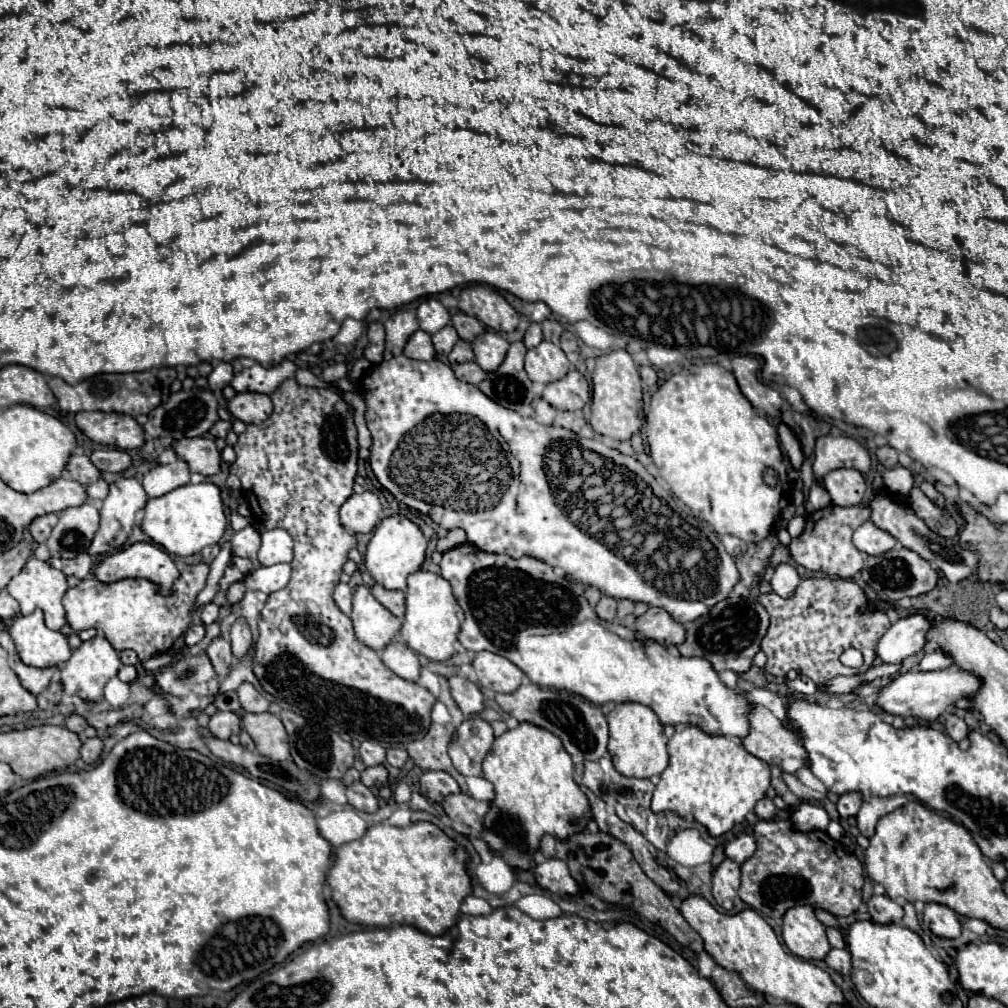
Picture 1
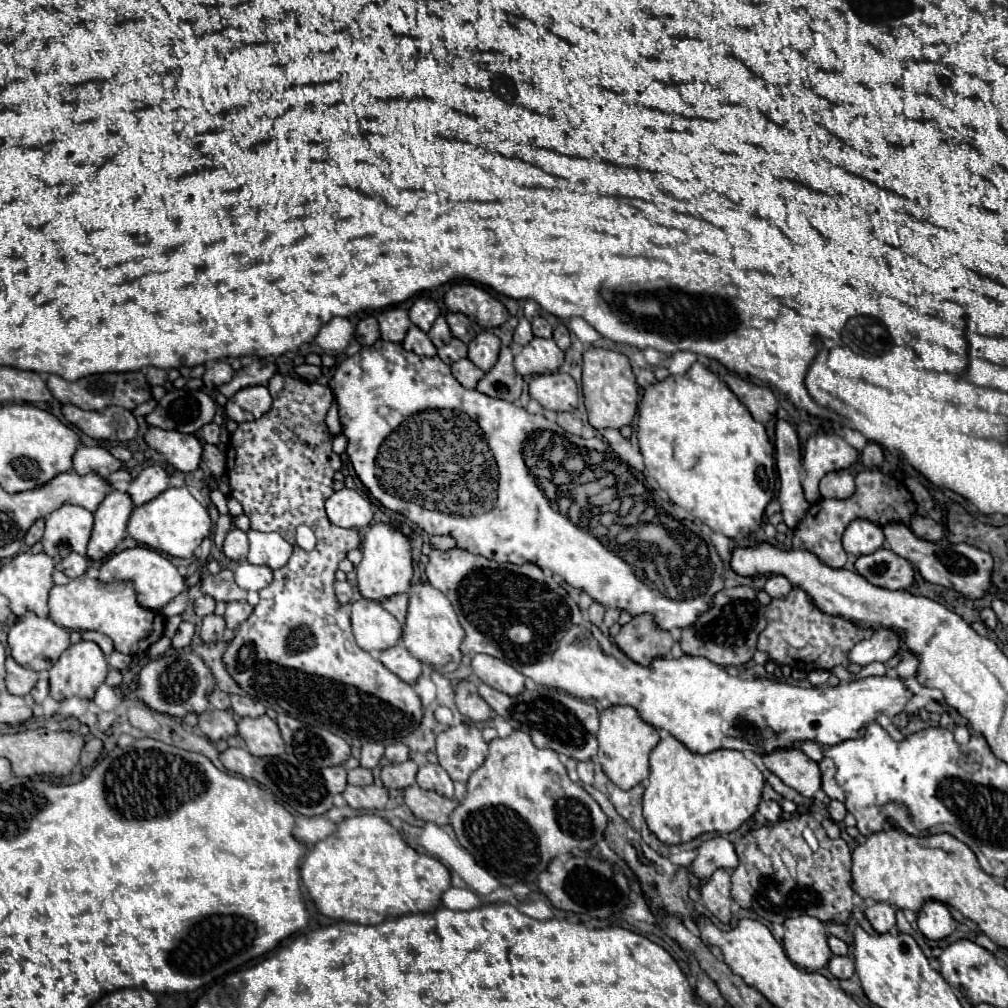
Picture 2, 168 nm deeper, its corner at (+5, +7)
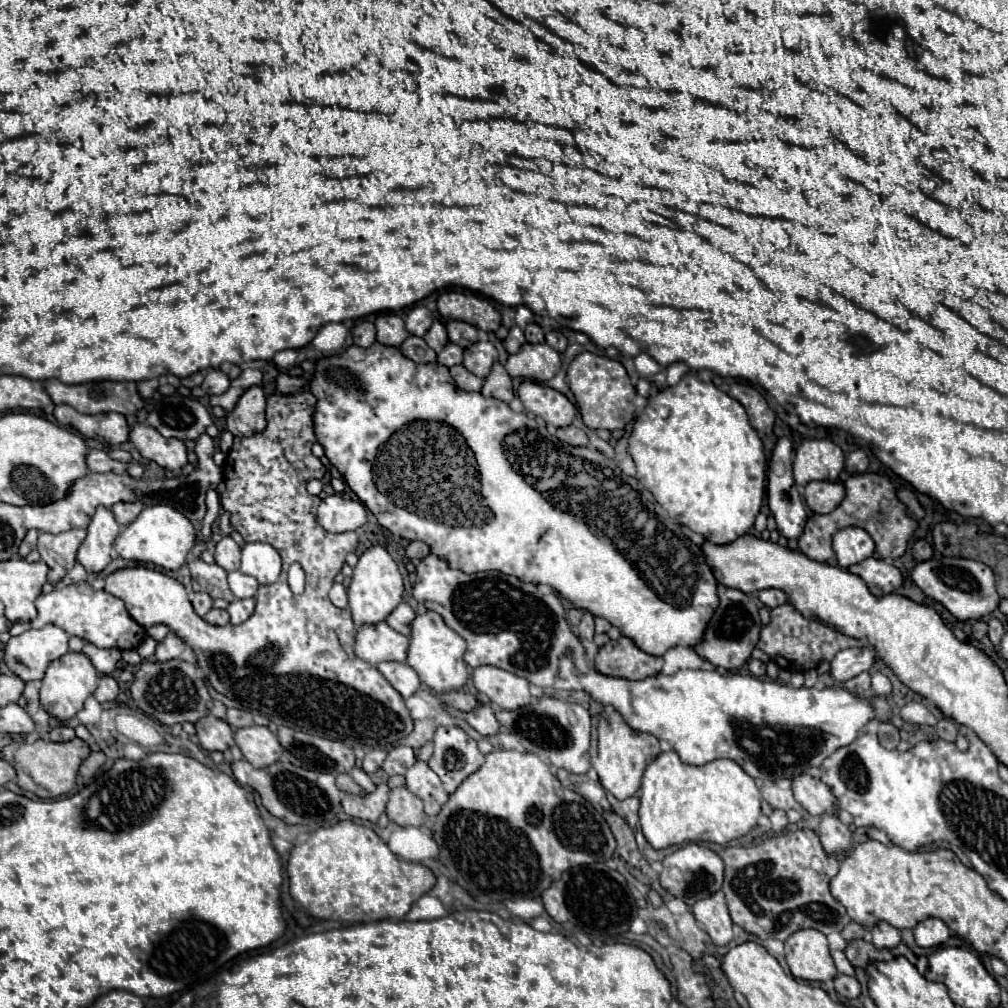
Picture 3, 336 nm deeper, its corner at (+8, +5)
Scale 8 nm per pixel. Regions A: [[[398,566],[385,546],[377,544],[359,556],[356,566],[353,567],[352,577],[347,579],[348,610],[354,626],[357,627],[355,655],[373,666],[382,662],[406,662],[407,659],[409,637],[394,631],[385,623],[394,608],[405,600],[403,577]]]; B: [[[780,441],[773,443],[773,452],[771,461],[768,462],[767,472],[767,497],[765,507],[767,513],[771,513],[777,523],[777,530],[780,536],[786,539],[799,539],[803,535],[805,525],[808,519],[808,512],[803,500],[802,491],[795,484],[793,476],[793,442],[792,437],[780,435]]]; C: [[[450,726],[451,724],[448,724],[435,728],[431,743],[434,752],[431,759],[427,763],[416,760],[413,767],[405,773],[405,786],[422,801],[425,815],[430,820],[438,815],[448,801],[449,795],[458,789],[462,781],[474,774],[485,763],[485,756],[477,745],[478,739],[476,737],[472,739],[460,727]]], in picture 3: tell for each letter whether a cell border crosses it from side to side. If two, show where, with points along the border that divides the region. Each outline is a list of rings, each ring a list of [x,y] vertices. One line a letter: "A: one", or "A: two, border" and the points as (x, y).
A: two, border (384, 621), (363, 624), (357, 628)
B: one
C: two, border (428, 762), (427, 765), (438, 777), (443, 790), (448, 795)

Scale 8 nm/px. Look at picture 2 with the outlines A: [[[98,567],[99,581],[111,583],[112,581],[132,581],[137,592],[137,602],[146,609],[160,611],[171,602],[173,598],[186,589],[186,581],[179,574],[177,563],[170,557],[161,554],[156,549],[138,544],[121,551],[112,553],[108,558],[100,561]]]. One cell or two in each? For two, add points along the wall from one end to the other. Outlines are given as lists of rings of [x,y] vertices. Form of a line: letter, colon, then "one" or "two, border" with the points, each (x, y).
A: one

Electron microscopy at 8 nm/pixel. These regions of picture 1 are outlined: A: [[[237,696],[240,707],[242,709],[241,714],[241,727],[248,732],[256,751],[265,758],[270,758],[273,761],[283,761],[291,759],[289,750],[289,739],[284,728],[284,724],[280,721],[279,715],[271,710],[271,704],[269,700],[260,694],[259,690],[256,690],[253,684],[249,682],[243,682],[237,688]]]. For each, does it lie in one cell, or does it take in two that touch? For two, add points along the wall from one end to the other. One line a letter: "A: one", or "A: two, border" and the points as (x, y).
A: two, border (270, 710), (259, 713), (242, 713)

